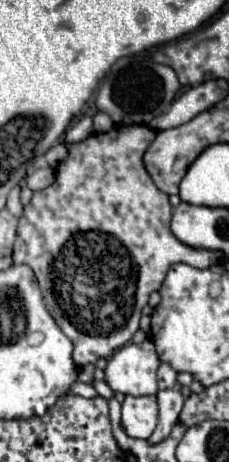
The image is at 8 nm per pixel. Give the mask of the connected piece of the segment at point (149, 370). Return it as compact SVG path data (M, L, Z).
M145 340L143 344L127 344L121 346L105 368L105 382L113 392L131 394L131 396L147 396L157 394L157 368L159 356L155 346Z

